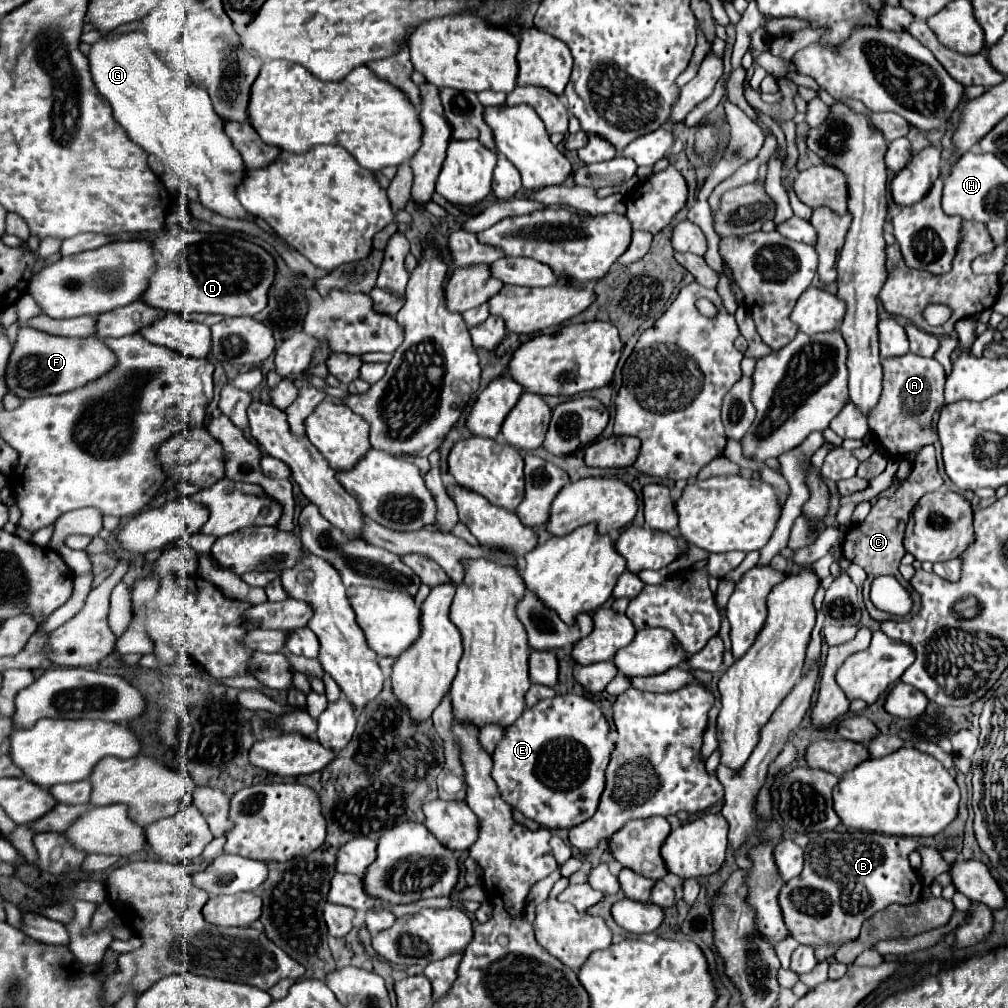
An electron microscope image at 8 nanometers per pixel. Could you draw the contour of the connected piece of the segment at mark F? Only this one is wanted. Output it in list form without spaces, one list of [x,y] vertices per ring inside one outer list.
[[[22,324],[16,336],[12,354],[8,358],[4,380],[6,380],[8,392],[16,394],[18,398],[62,394],[66,390],[84,386],[86,382],[98,378],[100,374],[106,374],[106,370],[110,370],[114,362],[116,358],[114,354],[110,354],[110,348],[96,336],[62,338],[62,336],[52,336],[36,328],[30,328],[28,324]]]

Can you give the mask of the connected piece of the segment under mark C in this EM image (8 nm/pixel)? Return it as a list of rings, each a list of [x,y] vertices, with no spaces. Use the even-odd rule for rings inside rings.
[[[924,446],[924,448],[920,448],[918,454],[916,454],[916,460],[914,460],[914,470],[912,470],[912,474],[902,482],[902,486],[900,486],[892,496],[880,498],[880,500],[872,506],[872,510],[870,510],[870,514],[866,516],[866,520],[852,524],[852,526],[846,530],[846,534],[844,534],[842,556],[844,556],[846,560],[850,560],[850,562],[862,566],[862,568],[866,570],[868,578],[866,578],[866,582],[864,582],[864,602],[866,602],[868,614],[870,614],[874,620],[878,620],[878,622],[884,622],[884,620],[890,619],[910,619],[912,616],[918,614],[921,609],[920,596],[913,590],[909,582],[903,578],[902,574],[898,572],[900,560],[902,560],[902,556],[906,554],[906,550],[904,550],[904,546],[902,546],[902,538],[904,538],[904,528],[906,528],[908,516],[910,516],[912,508],[916,506],[916,502],[918,502],[924,494],[938,490],[942,484],[944,484],[944,480],[942,480],[940,472],[938,472],[938,466],[936,466],[934,446]],[[880,574],[894,574],[902,586],[910,592],[914,602],[910,614],[904,617],[894,616],[880,612],[880,610],[876,610],[876,608],[872,606],[872,602],[868,600],[868,590],[870,590],[872,580],[874,580],[876,576],[880,576]]]

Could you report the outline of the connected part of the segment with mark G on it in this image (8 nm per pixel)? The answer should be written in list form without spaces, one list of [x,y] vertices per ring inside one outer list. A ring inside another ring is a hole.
[[[102,32],[90,46],[88,60],[96,88],[110,102],[116,122],[138,146],[160,158],[166,170],[196,186],[200,202],[206,208],[228,218],[250,220],[238,198],[234,198],[234,186],[246,170],[244,162],[230,138],[226,138],[222,118],[214,112],[206,90],[176,72],[170,62],[158,58],[142,32],[124,32],[118,36]],[[200,174],[210,174],[210,178]]]

